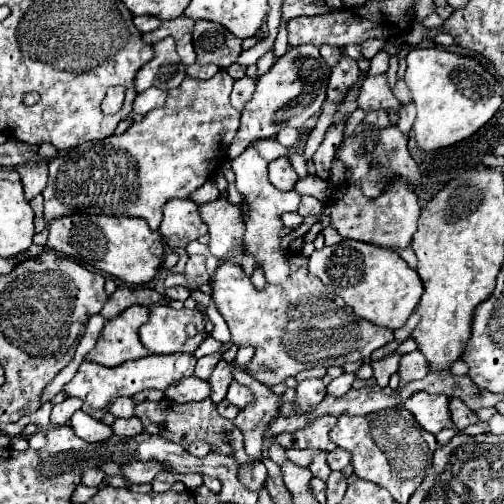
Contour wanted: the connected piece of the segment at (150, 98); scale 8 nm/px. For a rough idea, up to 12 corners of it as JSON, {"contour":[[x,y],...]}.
{"contour":[[147,89],[135,97],[133,113],[147,115],[165,103],[165,91]]}

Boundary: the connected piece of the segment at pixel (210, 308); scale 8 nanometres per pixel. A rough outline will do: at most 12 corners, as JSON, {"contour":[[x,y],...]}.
{"contour":[[212,297],[207,314],[214,325],[210,336],[221,343],[231,334]]}

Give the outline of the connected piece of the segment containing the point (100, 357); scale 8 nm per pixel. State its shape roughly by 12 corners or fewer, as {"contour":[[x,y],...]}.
{"contour":[[143,305],[127,307],[105,327],[85,359],[105,367],[149,355],[139,327]]}

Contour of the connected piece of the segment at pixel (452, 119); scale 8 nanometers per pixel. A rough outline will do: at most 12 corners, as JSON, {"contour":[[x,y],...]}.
{"contour":[[407,53],[423,151],[467,139],[503,103],[475,57]]}

